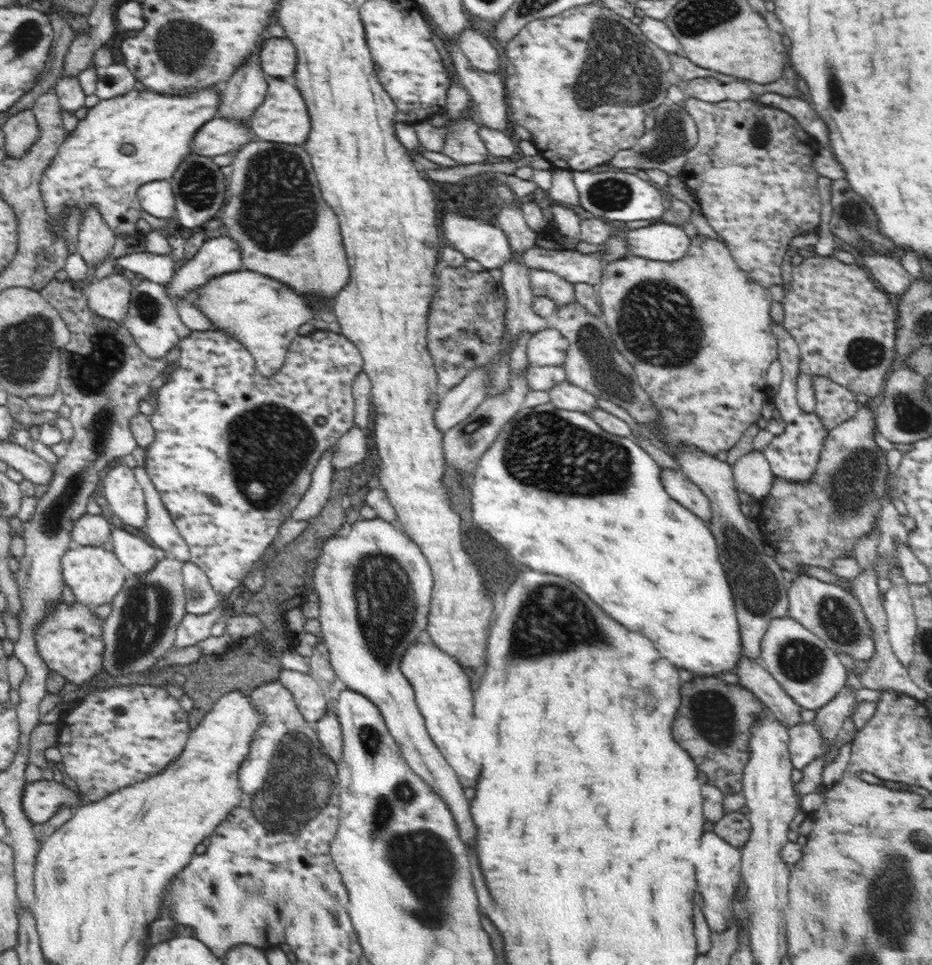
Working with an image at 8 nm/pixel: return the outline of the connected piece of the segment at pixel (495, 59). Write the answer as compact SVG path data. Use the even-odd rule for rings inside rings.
M468 26L459 36L459 48L470 63L481 71L494 72L500 69L500 56L492 41Z

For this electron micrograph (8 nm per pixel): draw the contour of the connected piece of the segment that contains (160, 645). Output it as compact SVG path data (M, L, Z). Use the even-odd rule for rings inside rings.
M164 558L141 575L128 575L122 590L119 590L118 594L112 599L112 612L103 620L104 654L102 668L110 676L128 676L128 674L144 672L158 658L162 659L169 651L172 651L174 640L176 640L176 628L187 614L187 598L182 568L182 562L176 559Z

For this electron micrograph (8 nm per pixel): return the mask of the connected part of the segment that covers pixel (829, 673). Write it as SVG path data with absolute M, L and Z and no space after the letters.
M784 616L769 622L758 661L802 709L816 710L832 700L846 684L847 670L838 655L804 625L791 616Z

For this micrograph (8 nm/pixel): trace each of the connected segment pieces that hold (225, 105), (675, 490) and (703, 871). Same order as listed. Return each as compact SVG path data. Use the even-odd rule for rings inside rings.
M260 34L256 50L236 68L232 78L219 86L219 105L216 117L240 120L251 125L252 114L264 102L270 76L260 65L259 50L269 38Z
M662 468L661 483L665 491L704 522L711 519L708 497L680 470Z
M706 832L702 836L702 860L696 864L696 876L698 876L697 896L701 903L701 910L710 922L709 930L713 932L725 931L723 923L733 920L731 901L737 887L741 882L741 850L726 843L720 836L713 832Z

